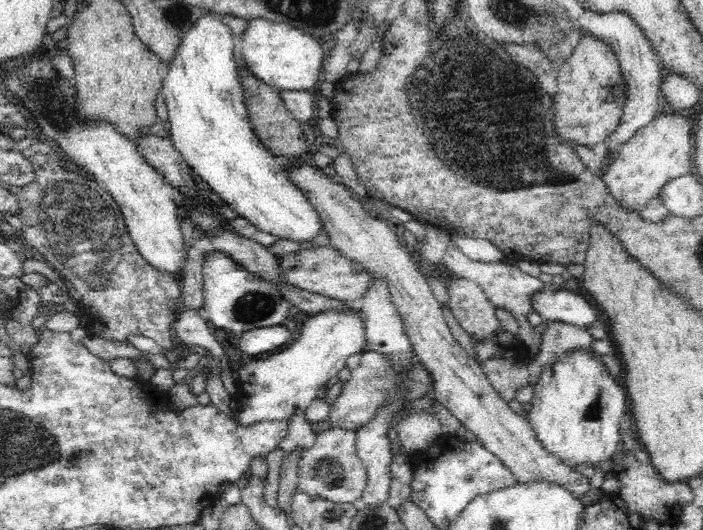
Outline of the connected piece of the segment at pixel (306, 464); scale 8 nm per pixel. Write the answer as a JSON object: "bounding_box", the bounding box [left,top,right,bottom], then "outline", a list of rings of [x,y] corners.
{"bounding_box":[297,426,366,502],"outline":[[[331,426],[317,434],[314,442],[305,450],[298,468],[297,488],[313,497],[336,502],[361,501],[366,482],[366,471],[355,449],[355,431]]]}

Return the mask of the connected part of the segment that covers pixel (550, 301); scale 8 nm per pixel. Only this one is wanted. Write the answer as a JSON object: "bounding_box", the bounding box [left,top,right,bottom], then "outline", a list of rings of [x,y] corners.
{"bounding_box":[534,286,600,328],"outline":[[[551,286],[534,296],[536,311],[548,321],[562,321],[580,328],[600,322],[600,310],[588,298],[564,287]]]}

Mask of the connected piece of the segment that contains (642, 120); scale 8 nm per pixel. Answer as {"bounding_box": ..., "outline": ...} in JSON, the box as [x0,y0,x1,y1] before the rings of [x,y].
{"bounding_box":[579,5,664,157],"outline":[[[584,5],[579,19],[582,21],[583,28],[596,33],[596,35],[608,41],[616,49],[618,59],[622,63],[624,77],[626,77],[628,87],[630,87],[630,98],[628,98],[628,104],[624,106],[621,124],[610,136],[606,152],[609,157],[609,152],[618,151],[626,140],[630,140],[634,136],[634,132],[638,128],[646,126],[648,121],[658,113],[656,106],[658,106],[661,94],[661,84],[658,77],[664,72],[660,70],[658,65],[658,56],[656,57],[656,50],[654,50],[654,45],[652,45],[652,39],[646,35],[646,31],[640,27],[638,21],[628,13],[628,10],[620,7],[610,9],[609,11],[602,11],[602,9],[596,9],[594,5]]]}

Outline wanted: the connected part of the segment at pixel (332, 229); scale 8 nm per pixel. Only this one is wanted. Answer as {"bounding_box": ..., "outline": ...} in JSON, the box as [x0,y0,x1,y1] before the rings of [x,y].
{"bounding_box":[288,165,592,496],"outline":[[[304,165],[302,168],[289,168],[288,172],[291,182],[312,204],[330,242],[347,258],[363,264],[366,270],[384,274],[390,281],[394,303],[398,305],[404,327],[414,343],[419,364],[431,380],[430,392],[434,397],[442,401],[490,452],[500,457],[512,469],[516,479],[527,481],[532,477],[546,477],[560,481],[580,496],[588,492],[592,488],[592,478],[570,466],[568,460],[554,455],[548,445],[540,441],[540,435],[528,418],[508,406],[508,400],[494,387],[482,365],[454,338],[443,307],[440,307],[427,279],[418,270],[418,261],[402,247],[392,224],[366,212],[362,202],[353,198],[339,180],[326,177],[320,169]]]}

